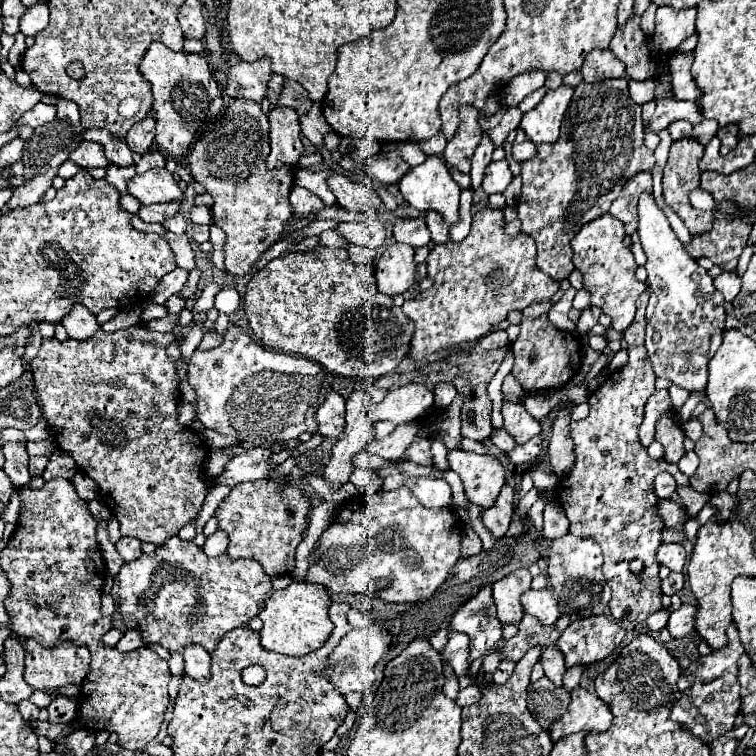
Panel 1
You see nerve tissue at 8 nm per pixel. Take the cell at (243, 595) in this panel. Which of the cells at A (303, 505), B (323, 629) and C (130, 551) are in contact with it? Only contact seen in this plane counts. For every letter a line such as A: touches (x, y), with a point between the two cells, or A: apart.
A: touches (250, 559)
B: touches (265, 602)
C: touches (135, 560)

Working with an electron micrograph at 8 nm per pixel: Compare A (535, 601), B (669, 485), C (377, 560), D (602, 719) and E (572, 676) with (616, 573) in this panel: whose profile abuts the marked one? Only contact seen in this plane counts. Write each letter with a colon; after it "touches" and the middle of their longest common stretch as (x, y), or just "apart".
A: apart
B: touches (654, 483)
C: apart
D: apart
E: apart

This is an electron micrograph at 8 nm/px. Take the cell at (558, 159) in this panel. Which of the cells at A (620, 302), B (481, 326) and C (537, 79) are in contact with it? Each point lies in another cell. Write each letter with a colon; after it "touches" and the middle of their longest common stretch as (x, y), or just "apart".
A: touches (577, 234)
B: touches (536, 257)
C: apart

